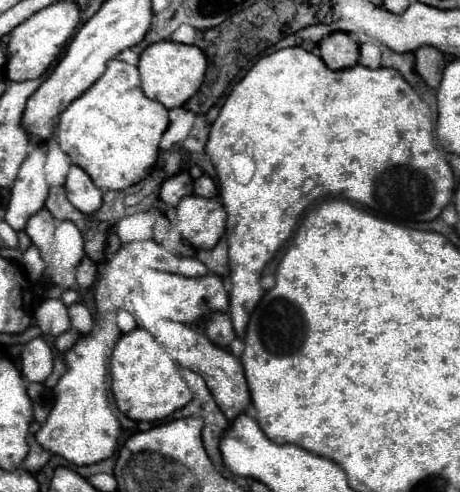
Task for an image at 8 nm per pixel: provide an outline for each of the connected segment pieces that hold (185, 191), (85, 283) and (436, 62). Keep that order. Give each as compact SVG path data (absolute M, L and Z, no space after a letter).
M180 171L172 175L160 187L160 199L170 207L176 207L178 201L186 195L192 195L192 177L188 171Z
M84 255L84 261L80 261L78 273L76 273L76 279L78 279L80 289L82 289L82 291L84 291L84 289L90 289L90 287L94 285L94 281L96 281L96 275L98 275L96 263L94 263L88 255Z
M420 47L418 51L414 51L416 55L416 71L418 75L426 81L428 87L432 89L438 89L440 85L440 77L442 77L442 71L444 71L444 55L434 49L434 47Z

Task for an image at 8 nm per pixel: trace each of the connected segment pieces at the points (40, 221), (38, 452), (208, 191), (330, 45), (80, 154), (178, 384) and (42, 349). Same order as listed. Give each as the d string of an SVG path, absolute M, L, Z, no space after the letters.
M40 209L38 213L34 213L30 219L28 219L28 225L26 225L26 233L28 237L32 239L34 245L38 247L46 247L46 243L50 243L52 235L54 235L54 229L56 229L56 219L52 217L52 213L48 213L48 209Z
M34 421L32 425L30 425L30 433L28 433L28 445L30 445L30 453L28 453L28 457L26 457L26 461L24 461L24 467L30 471L30 473L38 473L46 463L48 463L48 459L52 457L46 449L42 449L38 443L36 443L36 439L34 439L34 433L40 429L40 425Z
M202 175L194 181L194 193L200 197L216 197L216 183L208 175Z
M336 31L320 41L320 57L330 69L346 69L358 63L358 43L344 31Z
M110 59L104 75L80 97L76 97L58 117L58 145L70 155L74 165L82 167L92 177L94 185L102 191L124 191L142 181L156 165L158 143L168 127L168 109L158 101L148 99L140 89L138 67L120 59Z
M134 329L118 339L110 357L110 373L114 401L134 421L160 421L192 401L192 391L186 387L178 365L146 329Z
M42 337L32 339L22 349L22 371L28 381L44 383L52 373L52 361L54 361L54 353Z

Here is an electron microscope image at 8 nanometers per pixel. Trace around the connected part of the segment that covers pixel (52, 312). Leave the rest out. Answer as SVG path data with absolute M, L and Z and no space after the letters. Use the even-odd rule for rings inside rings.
M46 299L36 311L36 323L44 335L58 337L70 329L68 307L60 299Z

